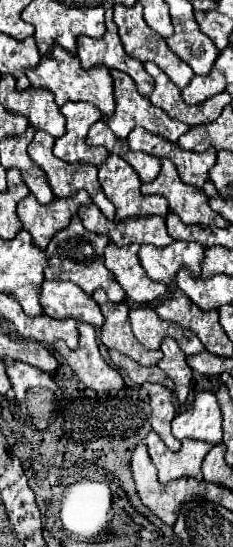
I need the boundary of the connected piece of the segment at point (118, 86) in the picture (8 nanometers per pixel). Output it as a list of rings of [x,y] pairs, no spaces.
[[[111,70],[111,78],[113,78],[113,94],[115,94],[115,112],[111,116],[107,116],[107,126],[113,130],[113,134],[117,138],[127,138],[131,128],[135,126],[143,126],[147,128],[151,134],[163,136],[169,142],[177,142],[181,134],[185,134],[189,128],[187,124],[183,124],[181,120],[171,120],[171,116],[167,116],[167,112],[163,112],[161,108],[155,108],[149,98],[141,96],[139,90],[135,88],[135,82],[131,80],[131,76],[127,76],[121,70]]]

